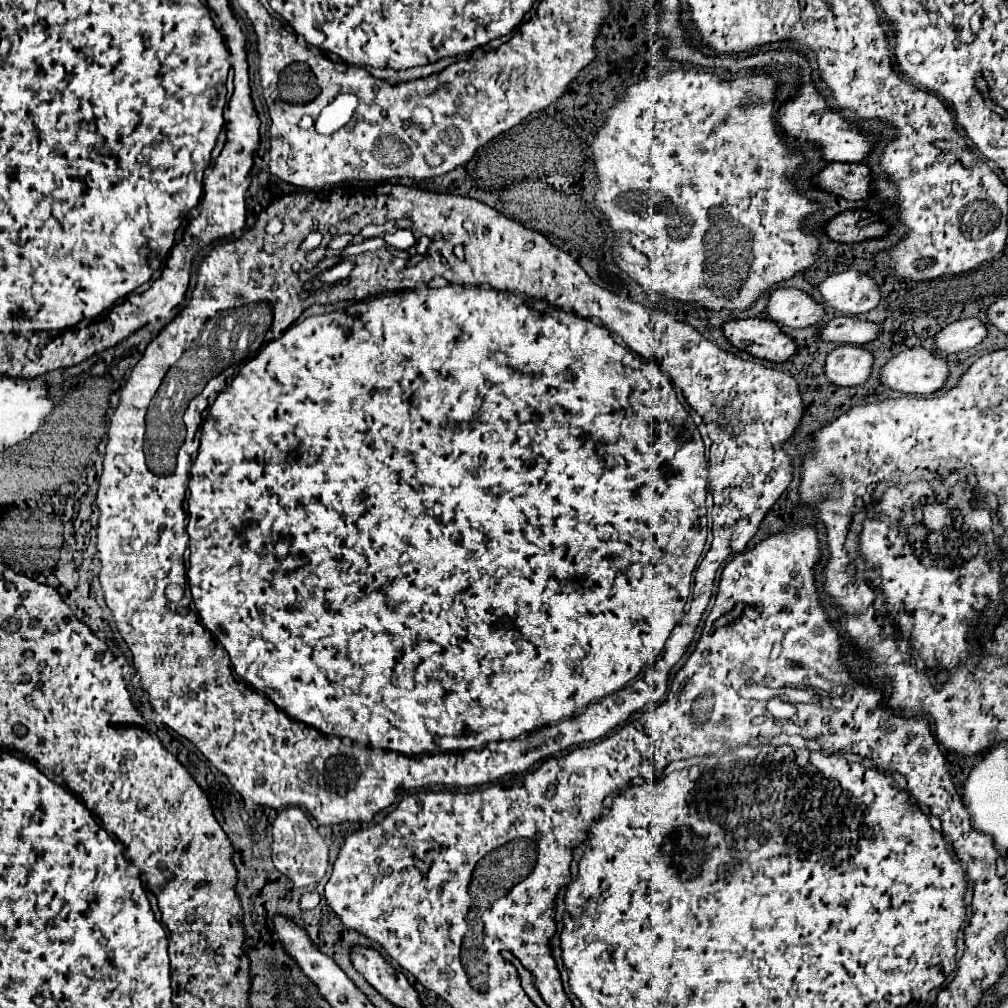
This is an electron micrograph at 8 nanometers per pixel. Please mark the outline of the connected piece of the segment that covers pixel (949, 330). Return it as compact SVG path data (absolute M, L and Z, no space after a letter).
M958 320L942 328L934 336L934 348L940 354L952 354L952 352L962 352L974 348L978 342L982 342L986 336L986 326L976 320Z

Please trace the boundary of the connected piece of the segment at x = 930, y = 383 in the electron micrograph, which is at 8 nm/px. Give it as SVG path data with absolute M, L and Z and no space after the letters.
M912 348L896 354L880 370L882 386L920 396L942 388L946 376L946 362L938 354L922 348Z

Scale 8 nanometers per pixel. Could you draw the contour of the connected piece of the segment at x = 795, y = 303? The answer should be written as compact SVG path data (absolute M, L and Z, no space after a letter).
M776 288L766 302L766 314L778 326L806 328L818 322L824 310L798 288Z

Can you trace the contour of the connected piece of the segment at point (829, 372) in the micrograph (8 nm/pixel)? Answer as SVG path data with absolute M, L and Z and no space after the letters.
M838 346L824 362L826 378L836 386L858 386L866 382L874 358L860 346Z

